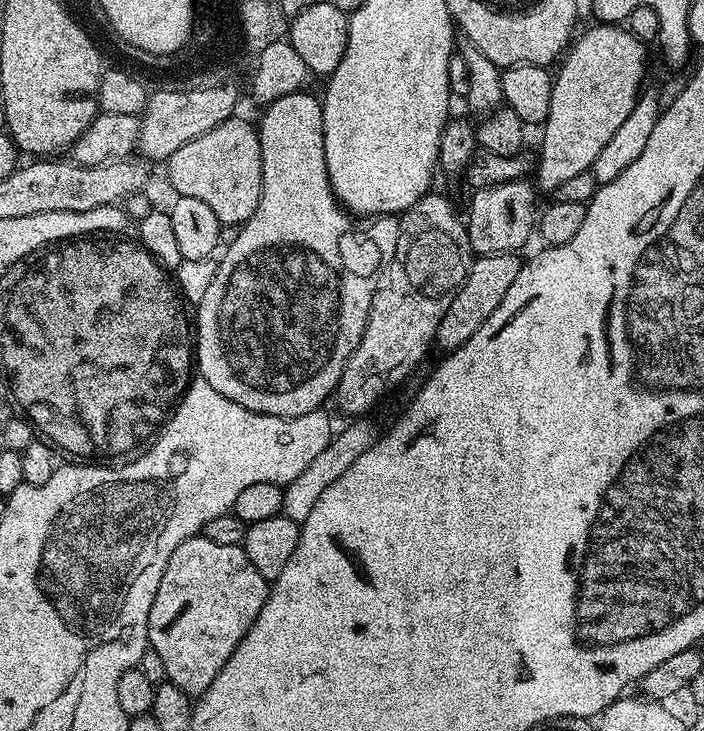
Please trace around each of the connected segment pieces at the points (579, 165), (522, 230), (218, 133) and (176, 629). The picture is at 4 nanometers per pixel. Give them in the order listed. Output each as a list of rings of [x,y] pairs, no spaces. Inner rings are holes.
[[[600,22],[595,26],[597,28],[582,33],[580,41],[578,36],[575,43],[567,49],[559,65],[560,73],[557,71],[554,76],[550,114],[542,125],[544,141],[540,144],[540,160],[538,156],[538,167],[534,172],[537,180],[535,183],[538,188],[540,183],[541,193],[555,193],[556,188],[574,178],[574,174],[582,174],[591,169],[594,158],[602,154],[602,146],[606,146],[606,142],[614,138],[618,126],[622,126],[622,122],[630,118],[630,110],[634,110],[636,100],[645,87],[644,71],[648,68],[648,56],[644,53],[645,41],[639,40],[627,27],[617,26],[612,22]]]
[[[527,179],[511,180],[489,188],[478,188],[471,193],[473,196],[468,204],[466,223],[468,225],[468,247],[476,256],[489,256],[503,252],[519,253],[521,251],[519,248],[527,242],[528,235],[531,232],[533,235],[537,193],[533,185],[531,183],[528,185],[528,183]]]
[[[224,120],[214,130],[186,142],[166,161],[173,193],[206,202],[221,225],[243,226],[254,214],[262,194],[260,134],[244,120]]]
[[[203,534],[183,540],[178,546],[178,550],[174,550],[174,554],[170,554],[170,558],[166,562],[166,570],[162,574],[162,582],[158,582],[158,594],[154,594],[154,606],[150,606],[150,618],[148,619],[148,643],[151,651],[156,652],[158,658],[162,658],[162,666],[166,666],[166,677],[170,683],[178,686],[178,690],[182,690],[189,698],[200,697],[208,689],[210,682],[214,682],[214,678],[222,670],[222,666],[226,666],[226,662],[234,654],[238,642],[242,642],[242,638],[258,618],[269,591],[269,581],[264,580],[262,574],[258,574],[258,570],[254,570],[254,562],[250,562],[250,558],[246,558],[241,545],[218,546],[218,542],[210,542],[210,538],[206,538]]]

